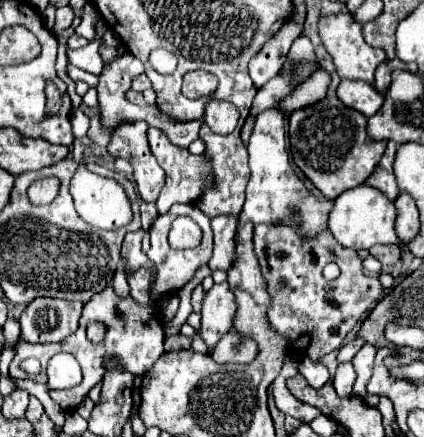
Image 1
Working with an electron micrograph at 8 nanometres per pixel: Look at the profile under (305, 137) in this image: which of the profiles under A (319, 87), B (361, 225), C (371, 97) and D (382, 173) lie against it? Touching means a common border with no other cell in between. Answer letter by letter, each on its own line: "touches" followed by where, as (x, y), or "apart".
A: touches (306, 106)
B: touches (347, 189)
C: touches (351, 107)
D: touches (377, 163)

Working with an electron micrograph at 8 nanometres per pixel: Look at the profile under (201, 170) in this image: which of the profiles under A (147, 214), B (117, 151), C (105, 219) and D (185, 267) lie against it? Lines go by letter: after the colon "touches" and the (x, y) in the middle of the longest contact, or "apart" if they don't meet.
A: touches (156, 209)
B: touches (157, 162)
C: apart
D: touches (175, 203)

